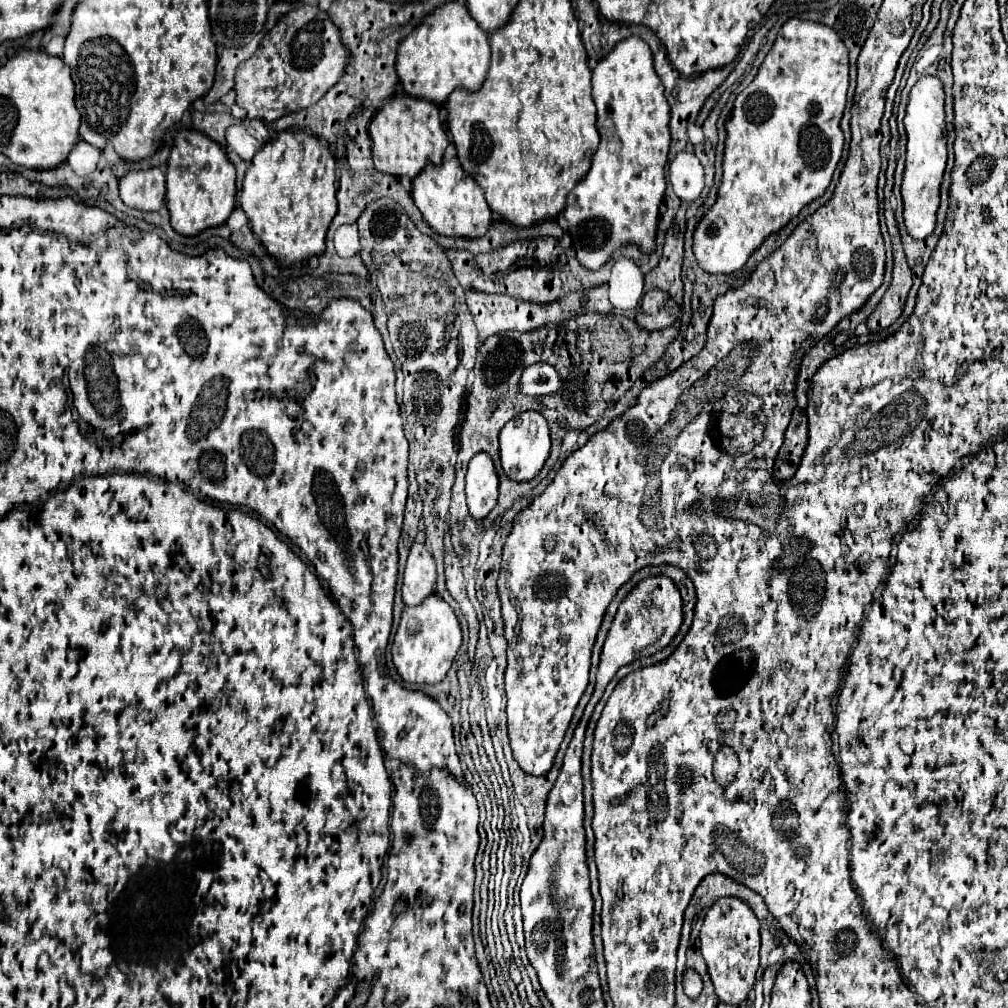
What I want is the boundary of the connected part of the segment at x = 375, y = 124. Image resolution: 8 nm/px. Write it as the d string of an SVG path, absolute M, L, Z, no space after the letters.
M409 94L393 96L381 104L369 126L373 142L375 170L397 178L415 178L427 162L441 164L443 152L449 144L443 122L439 120L439 106L431 100L415 98Z

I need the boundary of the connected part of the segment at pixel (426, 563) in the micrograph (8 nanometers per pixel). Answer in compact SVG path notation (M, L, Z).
M413 544L409 550L409 558L405 564L403 578L403 602L407 606L419 606L427 596L435 590L435 560L431 552L423 544Z

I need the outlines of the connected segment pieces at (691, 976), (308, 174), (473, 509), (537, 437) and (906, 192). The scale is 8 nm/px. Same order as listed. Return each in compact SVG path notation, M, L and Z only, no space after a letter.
M687 968L685 974L683 974L683 990L685 990L685 994L687 994L689 998L697 998L697 996L701 994L701 988L703 988L701 976L699 976L695 970Z
M283 130L253 156L239 200L267 252L281 264L291 264L323 254L327 228L337 212L335 194L337 164L329 146L307 130Z
M479 452L471 458L465 476L467 506L473 518L485 518L497 504L497 474L487 452Z
M521 412L513 420L509 420L499 434L501 466L505 470L505 476L517 482L531 480L533 476L537 476L549 456L549 450L551 450L549 426L547 426L547 420L539 412Z
M935 76L921 78L911 94L905 112L907 130L907 156L901 184L903 196L903 220L911 238L925 240L935 228L935 212L939 208L939 184L947 164L947 138L945 138L945 110L943 110L943 86Z

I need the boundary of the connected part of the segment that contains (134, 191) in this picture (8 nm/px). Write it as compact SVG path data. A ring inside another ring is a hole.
M159 168L135 170L119 180L121 200L137 210L159 210L165 204L165 174Z

